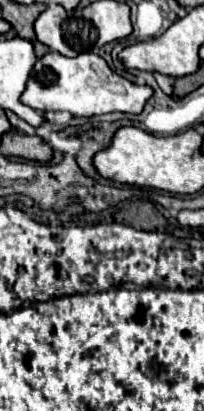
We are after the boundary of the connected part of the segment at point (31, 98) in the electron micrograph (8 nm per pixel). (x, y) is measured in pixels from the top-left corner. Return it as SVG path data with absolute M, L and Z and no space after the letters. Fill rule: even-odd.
M48 52L36 62L26 92L22 94L22 104L38 112L66 110L74 116L94 116L108 112L140 114L150 96L152 90L148 86L136 86L126 78L114 74L108 64L94 52L84 52L74 58L62 56L58 52Z

